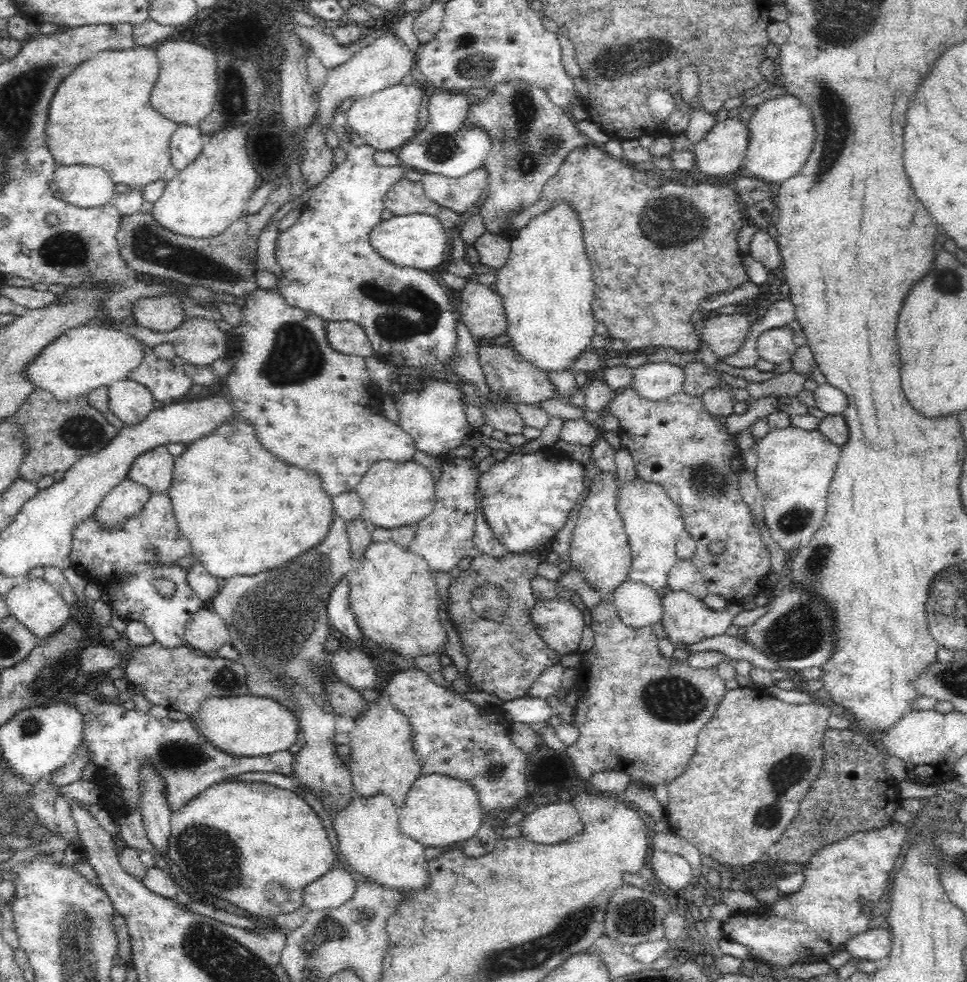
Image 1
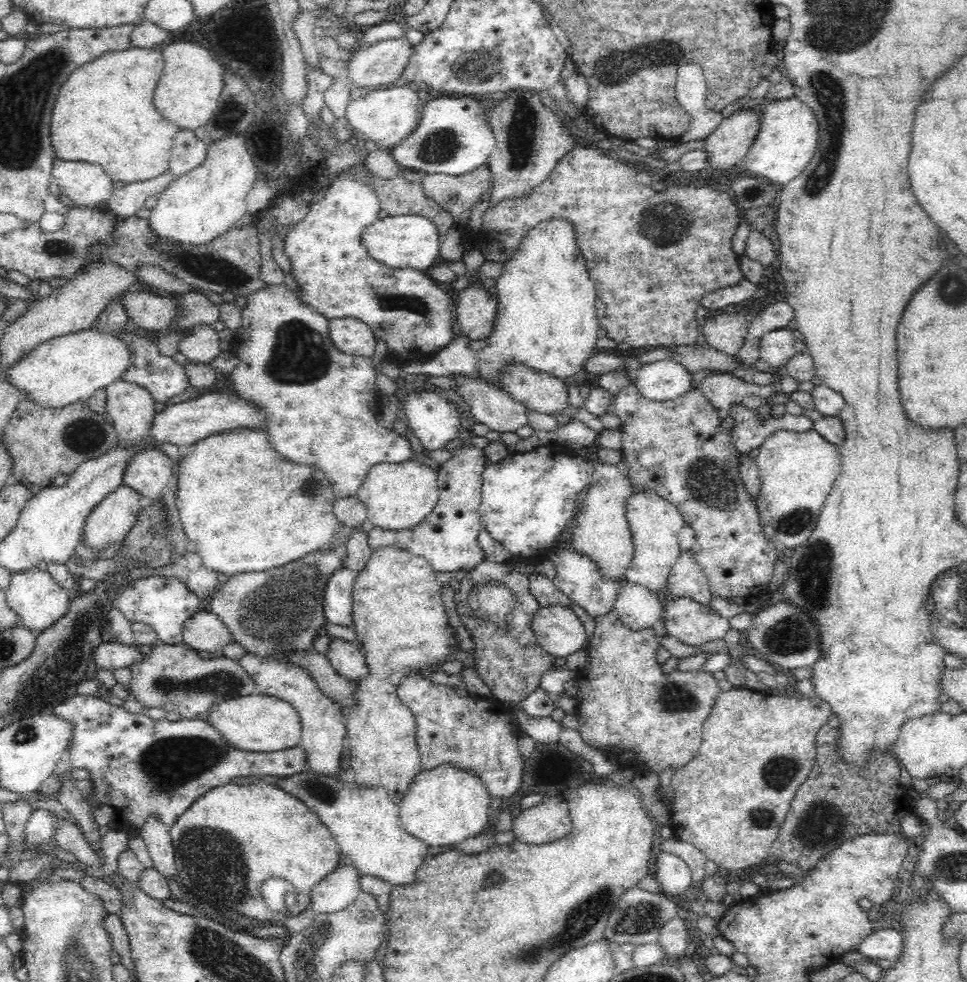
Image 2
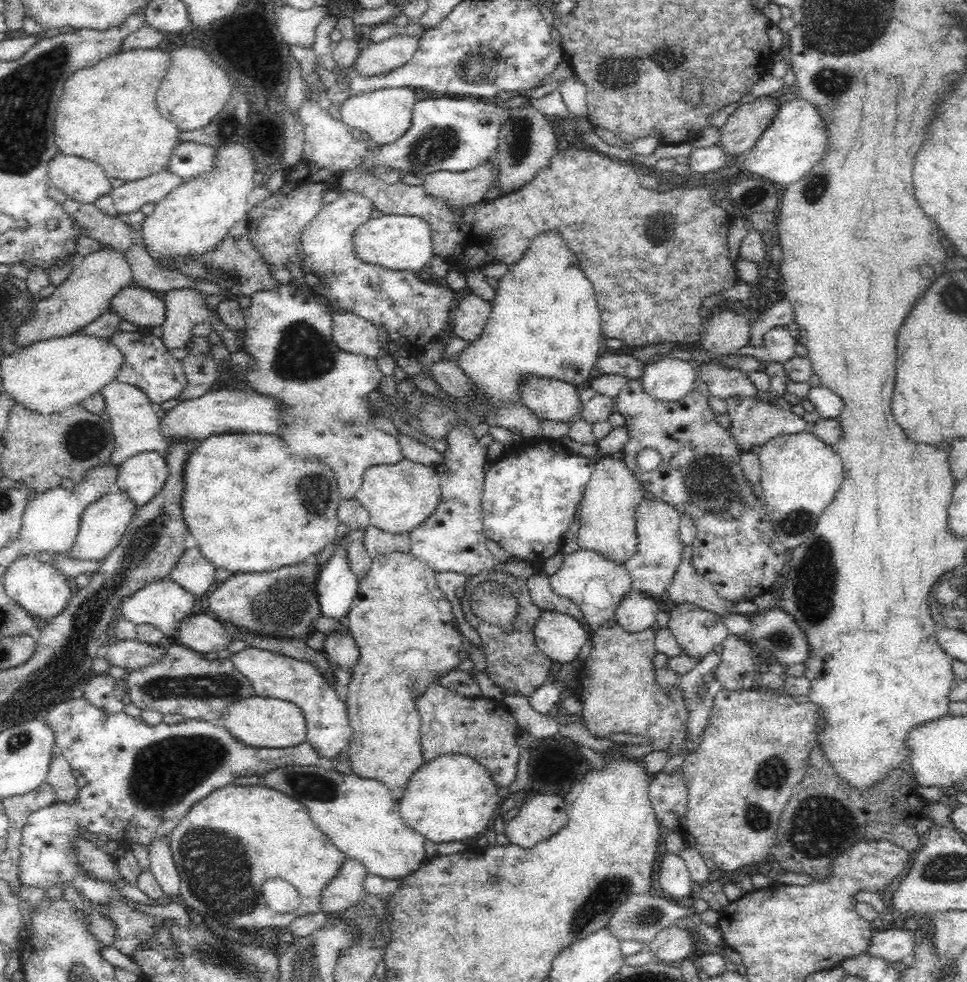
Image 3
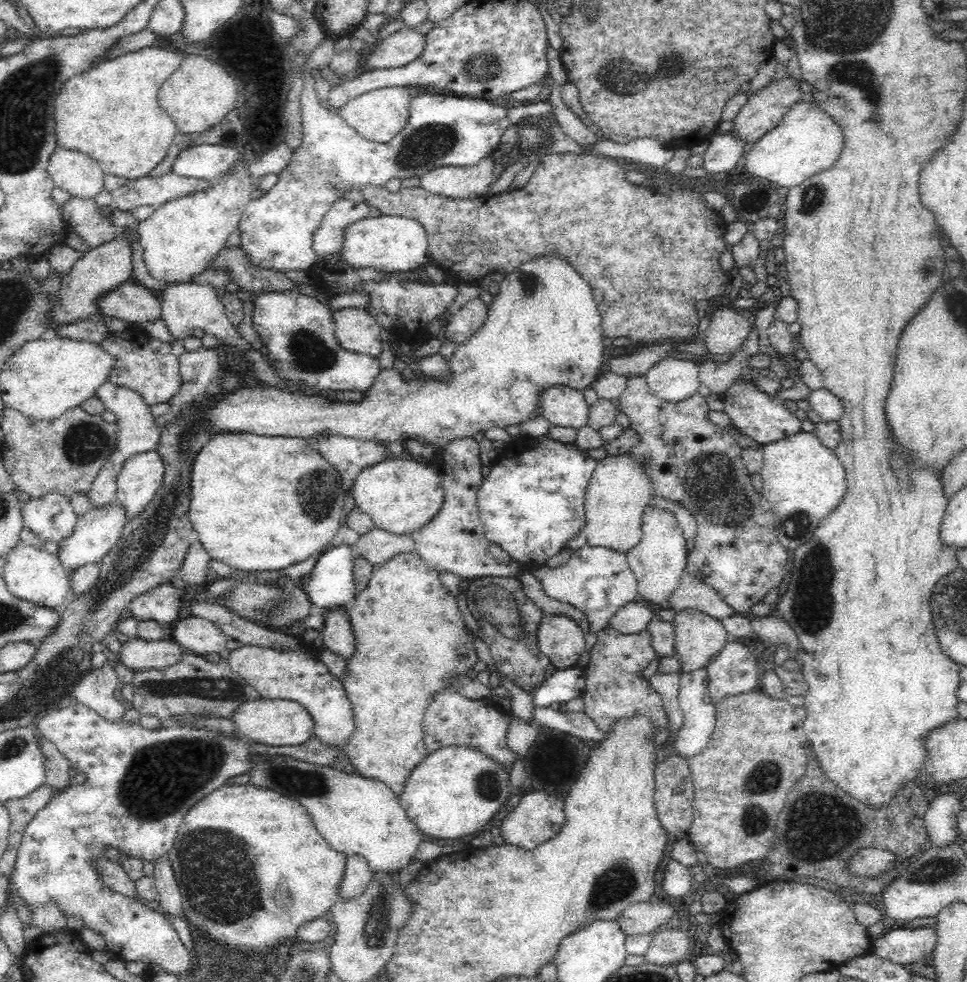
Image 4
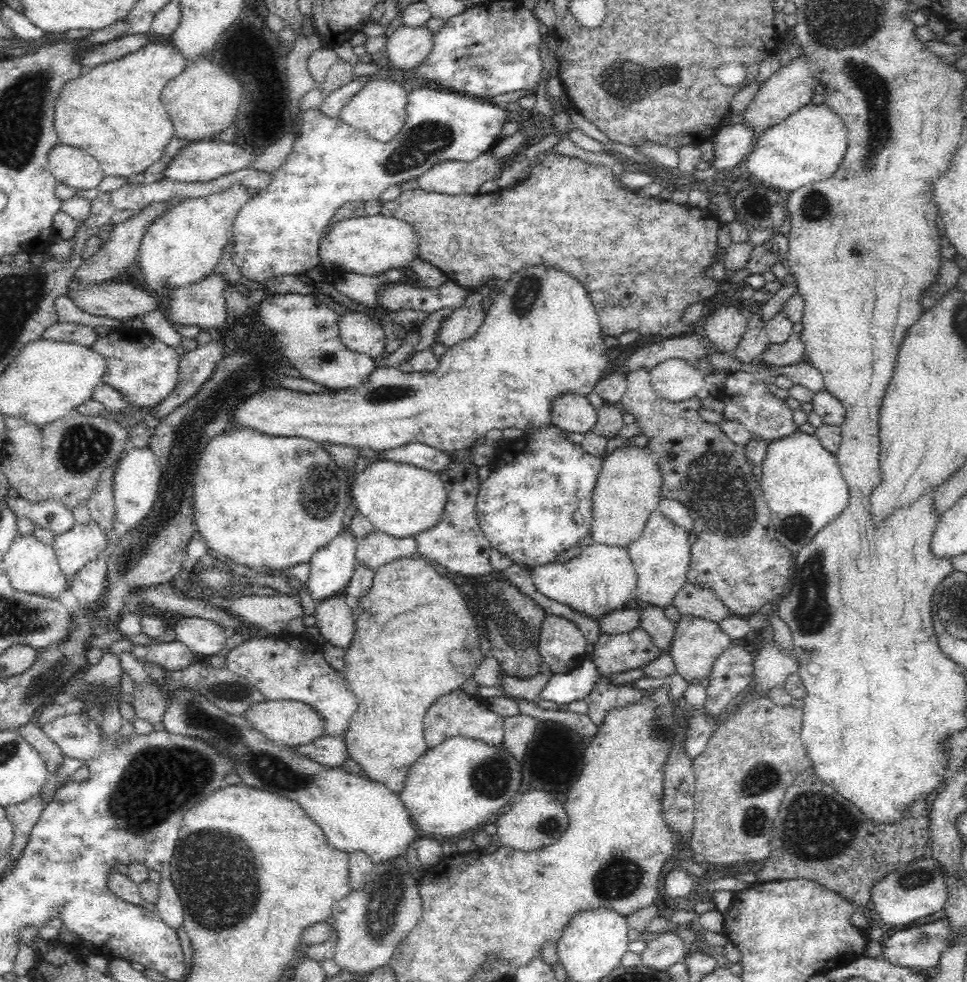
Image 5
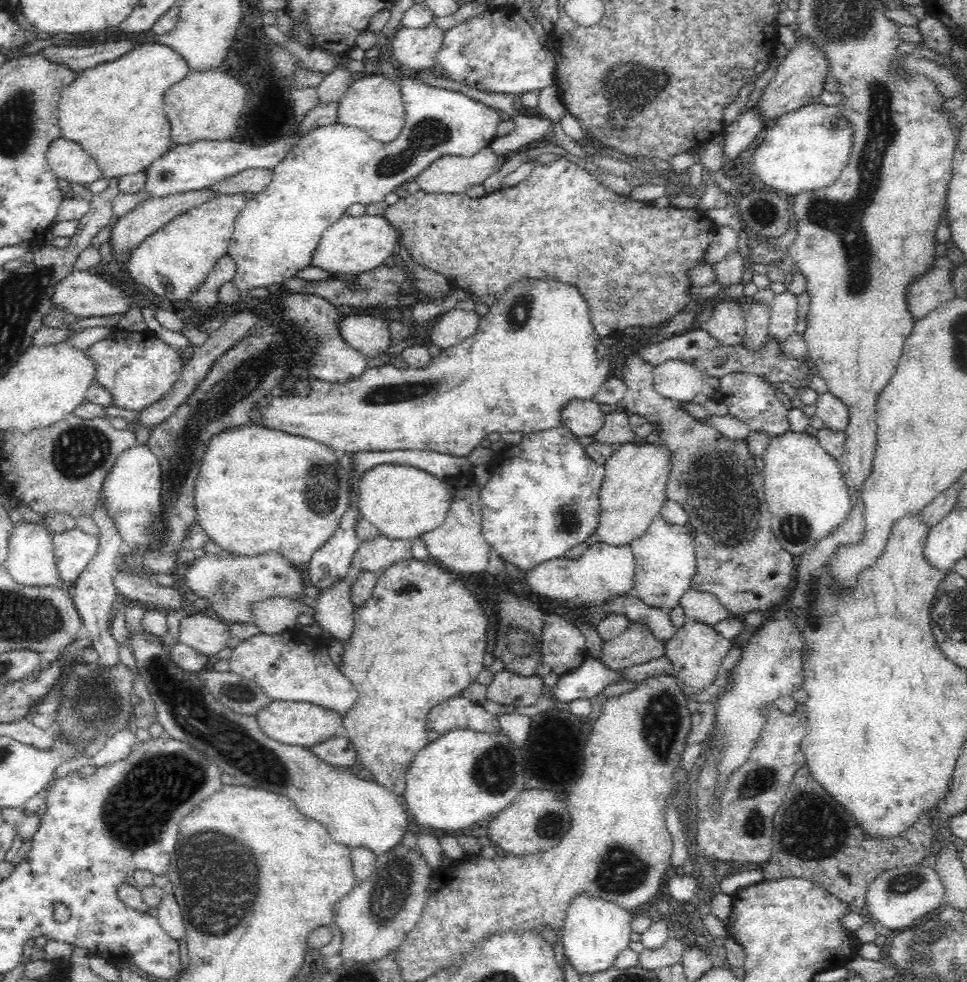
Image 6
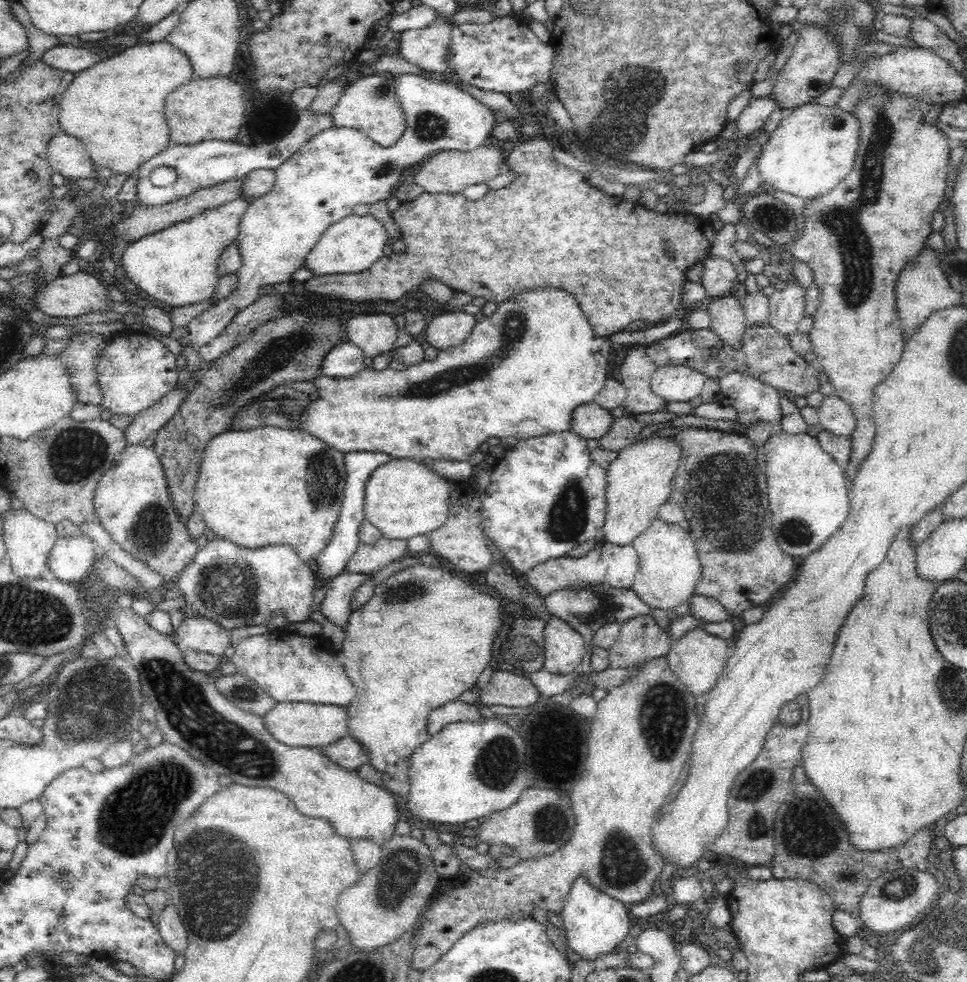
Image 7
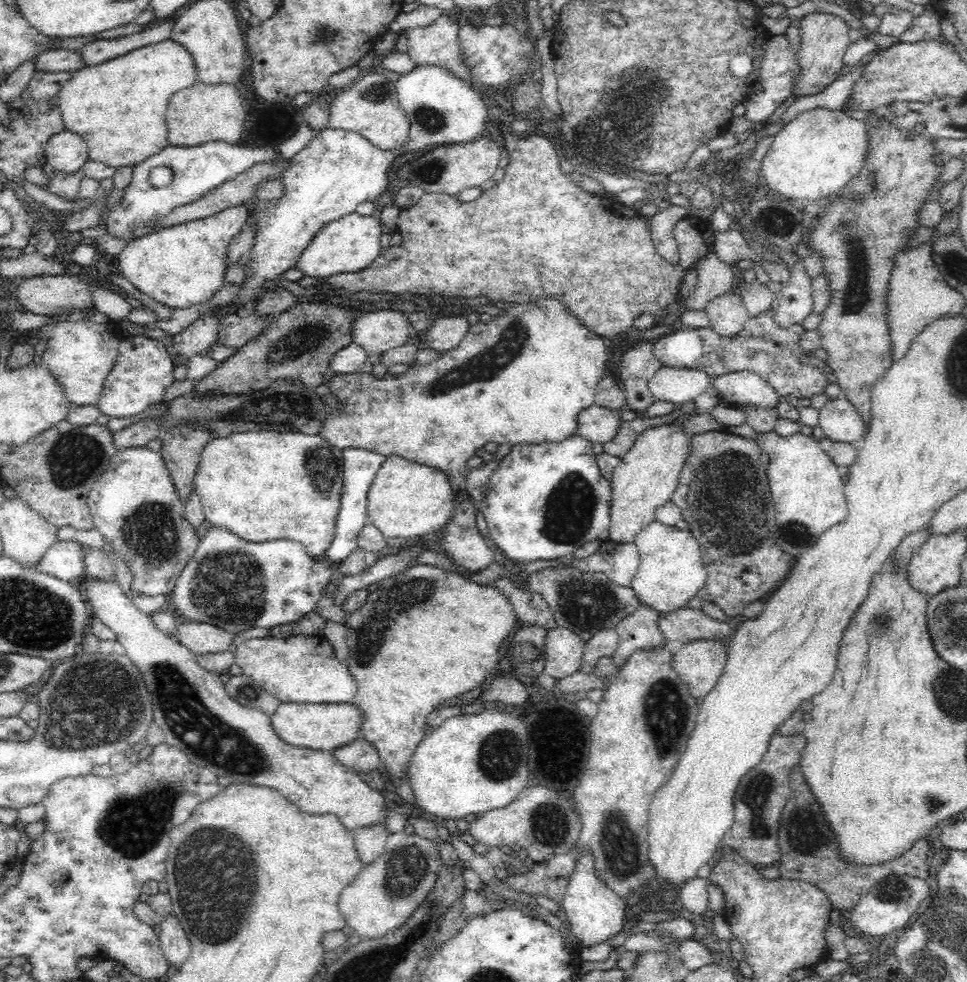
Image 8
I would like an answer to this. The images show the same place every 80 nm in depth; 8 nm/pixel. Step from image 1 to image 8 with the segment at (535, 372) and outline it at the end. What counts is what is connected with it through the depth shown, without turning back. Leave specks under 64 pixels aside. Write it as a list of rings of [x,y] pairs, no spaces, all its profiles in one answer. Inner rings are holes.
[[[594,403],[579,412],[578,435],[591,443],[605,445],[618,435],[622,421],[619,409],[610,410]]]

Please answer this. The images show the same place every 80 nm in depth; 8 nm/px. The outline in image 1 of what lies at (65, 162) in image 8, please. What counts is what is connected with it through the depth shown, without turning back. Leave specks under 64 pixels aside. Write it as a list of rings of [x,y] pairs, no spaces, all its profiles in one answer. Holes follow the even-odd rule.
[[[58,165],[53,175],[53,181],[62,193],[62,199],[80,209],[102,207],[109,203],[115,194],[116,184],[108,177],[102,168],[85,165],[62,167]]]

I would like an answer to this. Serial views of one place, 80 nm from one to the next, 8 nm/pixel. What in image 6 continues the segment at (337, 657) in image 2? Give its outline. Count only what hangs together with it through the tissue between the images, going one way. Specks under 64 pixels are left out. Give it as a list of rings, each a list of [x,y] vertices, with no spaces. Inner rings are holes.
[[[348,574],[322,591],[313,608],[312,615],[316,623],[336,641],[346,641],[354,629],[353,616],[356,607],[351,601],[351,588],[355,579],[353,575],[355,574]]]

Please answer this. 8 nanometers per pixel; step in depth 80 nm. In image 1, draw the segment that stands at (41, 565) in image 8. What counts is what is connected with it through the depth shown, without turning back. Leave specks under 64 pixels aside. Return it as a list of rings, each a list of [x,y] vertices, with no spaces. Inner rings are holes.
[[[128,478],[124,479],[95,508],[97,523],[106,529],[122,525],[131,517],[139,515],[150,495],[148,488]]]

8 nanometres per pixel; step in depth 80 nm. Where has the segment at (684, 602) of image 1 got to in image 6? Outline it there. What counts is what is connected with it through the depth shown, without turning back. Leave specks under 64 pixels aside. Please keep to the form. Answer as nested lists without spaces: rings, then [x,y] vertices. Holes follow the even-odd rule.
[[[687,620],[684,627],[678,629],[676,635],[666,643],[665,657],[671,663],[674,677],[682,681],[684,695],[690,697],[713,684],[719,676],[723,659],[732,648],[730,639],[723,638],[710,625]]]

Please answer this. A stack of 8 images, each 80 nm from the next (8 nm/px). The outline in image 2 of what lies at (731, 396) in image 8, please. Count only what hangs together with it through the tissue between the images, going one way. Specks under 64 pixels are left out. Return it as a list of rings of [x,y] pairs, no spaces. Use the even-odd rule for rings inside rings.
[[[742,401],[732,404],[725,413],[733,420],[734,427],[730,432],[734,446],[742,456],[748,455],[752,448],[759,448],[766,437],[776,432],[807,432],[813,429],[813,421],[805,415],[791,415],[786,412],[780,416],[762,416],[760,413],[758,408],[742,405]]]

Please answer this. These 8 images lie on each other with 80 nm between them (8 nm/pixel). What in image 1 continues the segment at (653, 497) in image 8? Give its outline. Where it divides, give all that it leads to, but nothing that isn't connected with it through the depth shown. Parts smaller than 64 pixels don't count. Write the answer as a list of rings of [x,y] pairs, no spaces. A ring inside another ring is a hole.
[[[614,472],[594,474],[587,498],[582,504],[576,526],[573,530],[569,560],[585,576],[585,580],[603,594],[610,594],[618,584],[628,581],[631,566],[631,548],[625,531],[623,518],[617,509],[621,483]]]

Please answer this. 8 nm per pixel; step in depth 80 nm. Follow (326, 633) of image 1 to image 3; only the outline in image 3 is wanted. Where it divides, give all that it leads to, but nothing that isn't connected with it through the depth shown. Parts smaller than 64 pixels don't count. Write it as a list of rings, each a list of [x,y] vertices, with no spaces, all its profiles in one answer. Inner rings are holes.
[[[298,563],[296,566],[287,566],[274,569],[272,572],[235,573],[232,578],[217,584],[218,590],[210,590],[202,599],[207,610],[214,612],[218,619],[225,619],[232,627],[236,627],[246,635],[266,635],[275,639],[298,639],[310,632],[312,620],[320,616],[317,601],[317,576],[320,574],[320,564]]]

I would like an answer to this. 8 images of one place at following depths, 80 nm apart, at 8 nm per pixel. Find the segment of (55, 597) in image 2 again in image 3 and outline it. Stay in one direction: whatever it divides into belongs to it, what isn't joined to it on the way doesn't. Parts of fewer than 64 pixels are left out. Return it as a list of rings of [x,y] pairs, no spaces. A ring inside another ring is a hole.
[[[28,554],[6,567],[2,576],[7,595],[15,600],[35,622],[45,622],[64,610],[74,593],[72,581],[52,563],[42,562],[36,555]]]

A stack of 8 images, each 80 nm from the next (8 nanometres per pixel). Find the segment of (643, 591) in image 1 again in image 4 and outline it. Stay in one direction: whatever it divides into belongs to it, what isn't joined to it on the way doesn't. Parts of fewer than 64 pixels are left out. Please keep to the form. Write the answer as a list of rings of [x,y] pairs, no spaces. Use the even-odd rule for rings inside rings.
[[[632,601],[614,613],[614,616],[608,620],[607,627],[626,635],[637,634],[647,628],[652,612],[648,604]]]

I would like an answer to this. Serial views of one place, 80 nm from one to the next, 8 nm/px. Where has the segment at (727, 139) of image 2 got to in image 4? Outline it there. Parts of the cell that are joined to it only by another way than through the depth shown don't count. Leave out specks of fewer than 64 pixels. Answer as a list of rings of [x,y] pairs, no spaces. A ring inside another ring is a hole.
[[[786,74],[780,79],[771,80],[766,86],[753,93],[733,119],[733,134],[737,134],[744,143],[756,143],[758,138],[762,138],[766,132],[770,132],[770,129],[774,128],[782,120],[790,107],[802,101],[806,90],[800,87],[800,83],[801,78]]]

